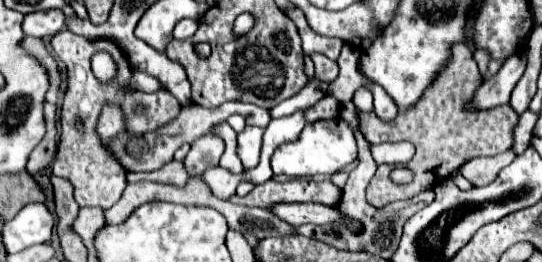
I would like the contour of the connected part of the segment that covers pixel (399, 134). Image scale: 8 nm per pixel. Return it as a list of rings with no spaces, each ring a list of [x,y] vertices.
[[[456,45],[452,49],[452,61],[442,69],[436,81],[428,87],[424,97],[408,111],[398,113],[392,123],[382,123],[374,113],[360,113],[362,117],[362,135],[366,141],[380,143],[398,143],[410,141],[416,147],[416,155],[408,163],[414,169],[412,185],[394,185],[386,175],[376,173],[376,179],[370,181],[366,189],[366,199],[374,207],[384,207],[386,203],[398,199],[410,199],[416,193],[426,191],[426,173],[434,173],[436,181],[450,177],[458,171],[466,161],[480,155],[498,155],[512,149],[514,129],[518,125],[518,113],[506,103],[490,111],[468,111],[466,105],[472,101],[472,93],[482,85],[484,77],[478,71],[478,65],[472,57],[472,49],[468,45]]]

